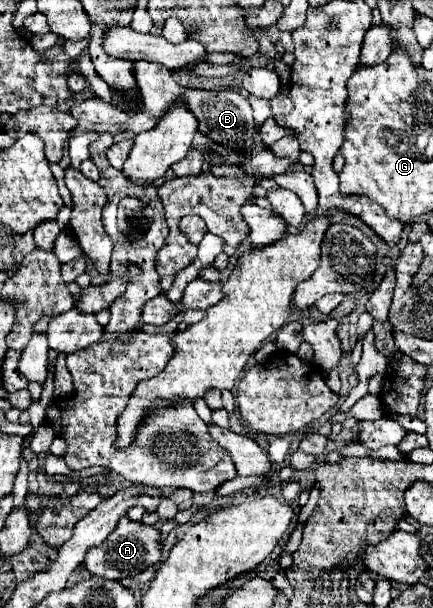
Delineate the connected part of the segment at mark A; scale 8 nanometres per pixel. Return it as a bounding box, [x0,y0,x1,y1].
[84,516,162,580]

